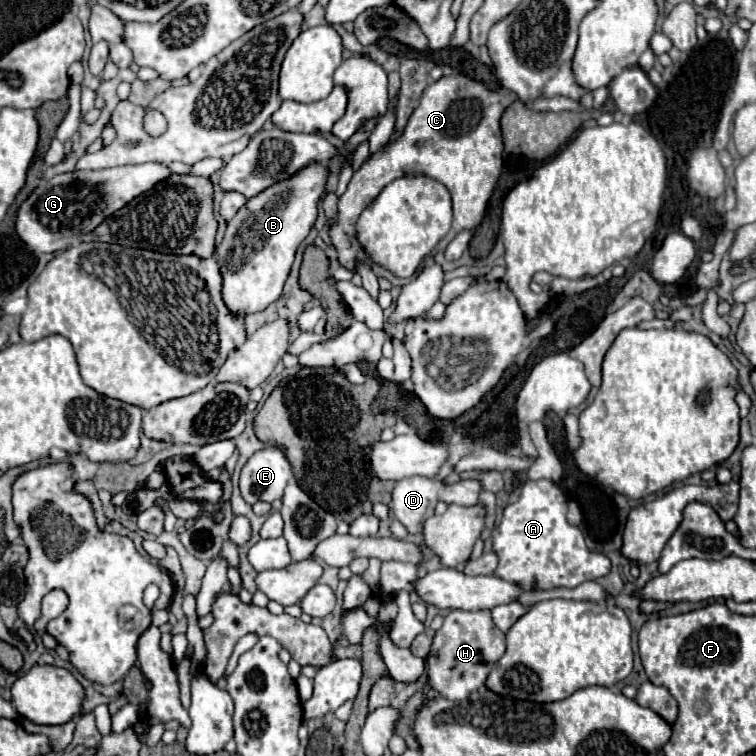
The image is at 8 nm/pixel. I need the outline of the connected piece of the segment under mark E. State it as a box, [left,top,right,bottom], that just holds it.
[240,446,292,504]

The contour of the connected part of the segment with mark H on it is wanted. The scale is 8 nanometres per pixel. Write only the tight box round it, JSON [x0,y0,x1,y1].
[428,610,506,700]

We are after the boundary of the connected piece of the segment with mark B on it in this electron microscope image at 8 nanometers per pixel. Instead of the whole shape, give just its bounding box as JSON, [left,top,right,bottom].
[216,164,328,318]

